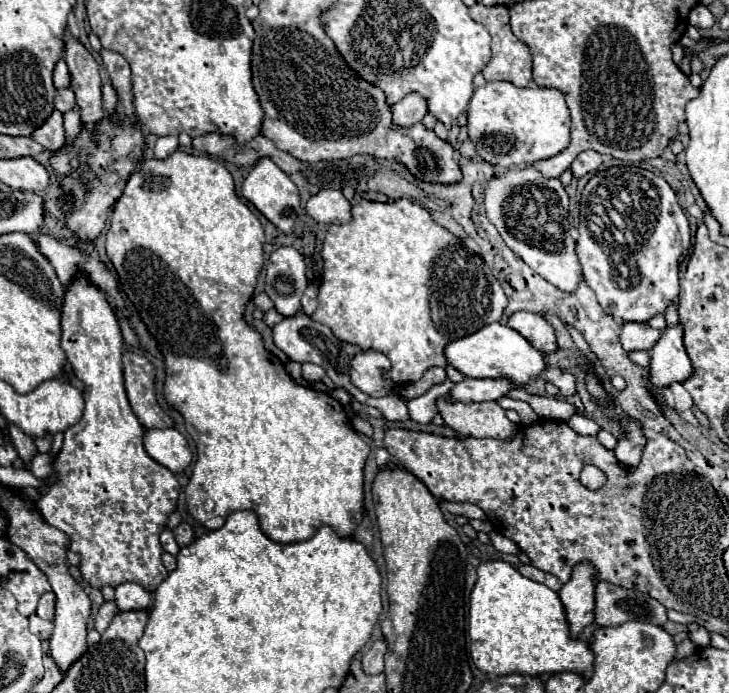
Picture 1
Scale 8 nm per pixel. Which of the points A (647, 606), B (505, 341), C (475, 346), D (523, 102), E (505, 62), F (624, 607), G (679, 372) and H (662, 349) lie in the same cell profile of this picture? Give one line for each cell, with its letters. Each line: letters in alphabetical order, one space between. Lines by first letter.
A F
B C
D
E
G H

